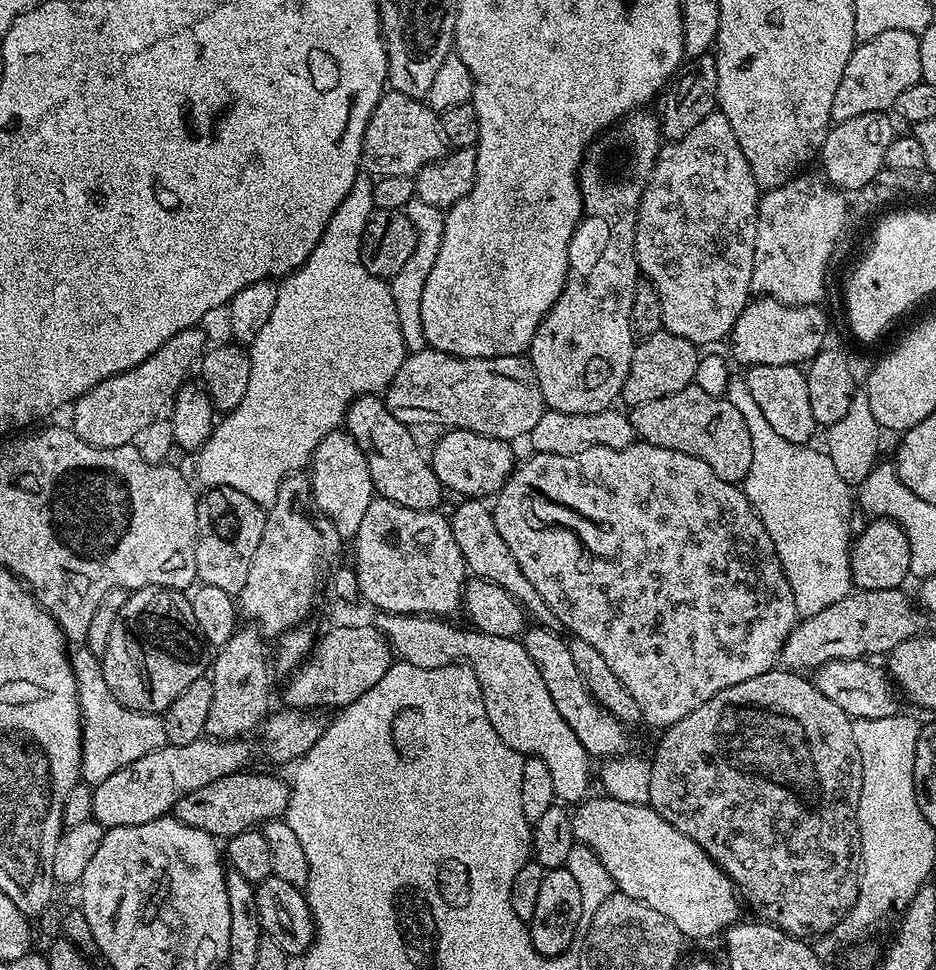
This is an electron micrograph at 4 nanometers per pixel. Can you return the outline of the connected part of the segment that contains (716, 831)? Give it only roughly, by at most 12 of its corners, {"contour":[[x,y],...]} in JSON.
{"contour":[[807,675],[659,733],[648,804],[761,921],[860,885],[853,717]]}

